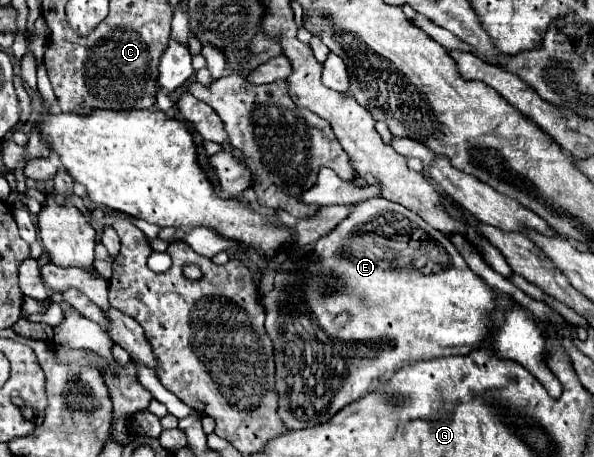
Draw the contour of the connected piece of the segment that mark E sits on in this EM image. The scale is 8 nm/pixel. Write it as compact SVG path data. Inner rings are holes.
M383 197L361 201L339 227L317 241L313 253L319 261L309 261L305 271L279 269L275 289L265 293L261 301L267 309L265 329L275 345L279 417L287 427L311 427L315 417L333 417L339 409L373 389L377 381L393 377L405 365L423 359L469 355L483 345L501 359L517 361L541 381L551 397L561 397L563 387L547 369L545 333L535 317L527 309L513 305L503 313L503 323L495 325L491 321L491 313L497 307L495 291L467 267L453 243L417 213Z

